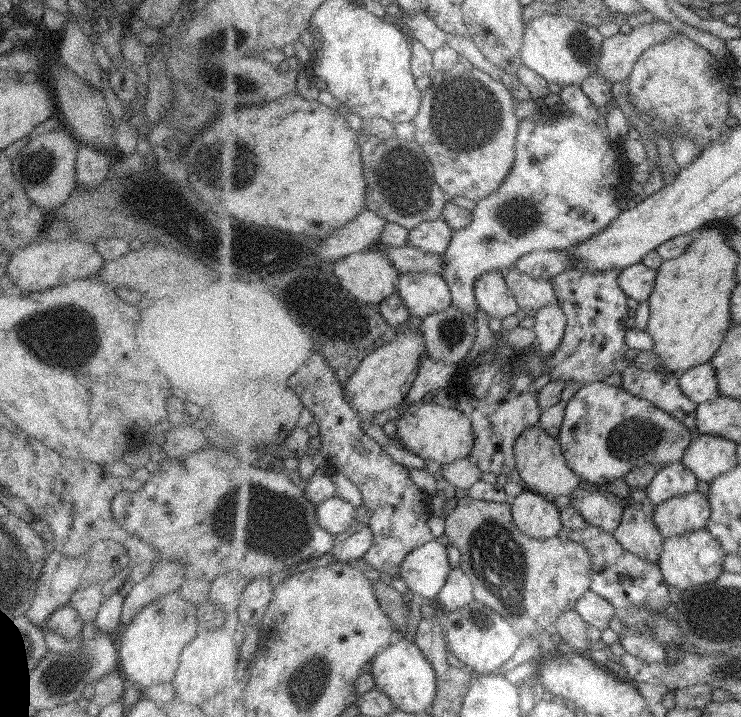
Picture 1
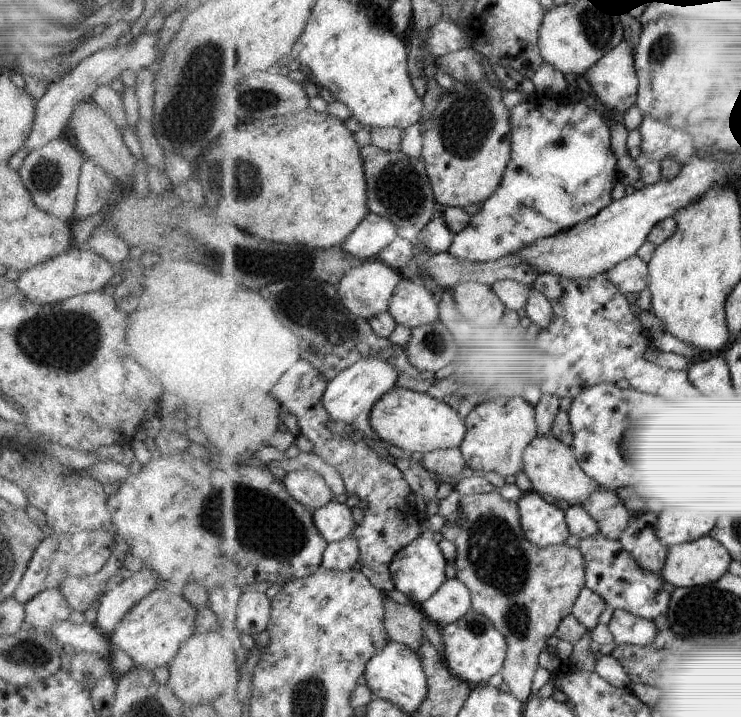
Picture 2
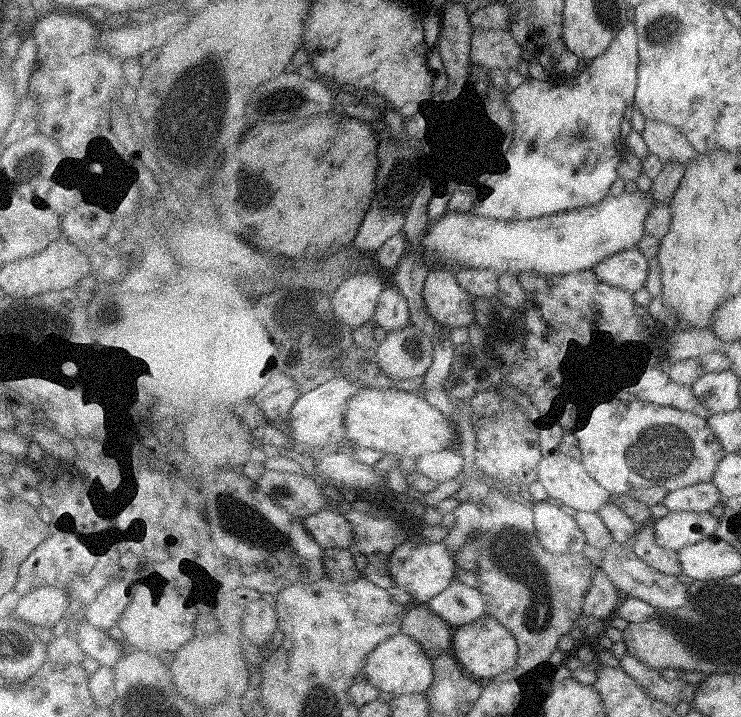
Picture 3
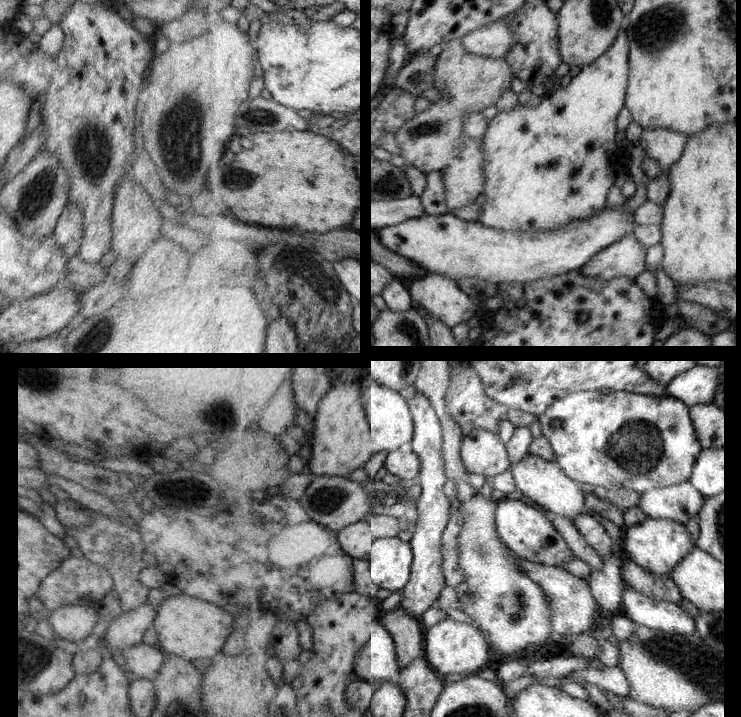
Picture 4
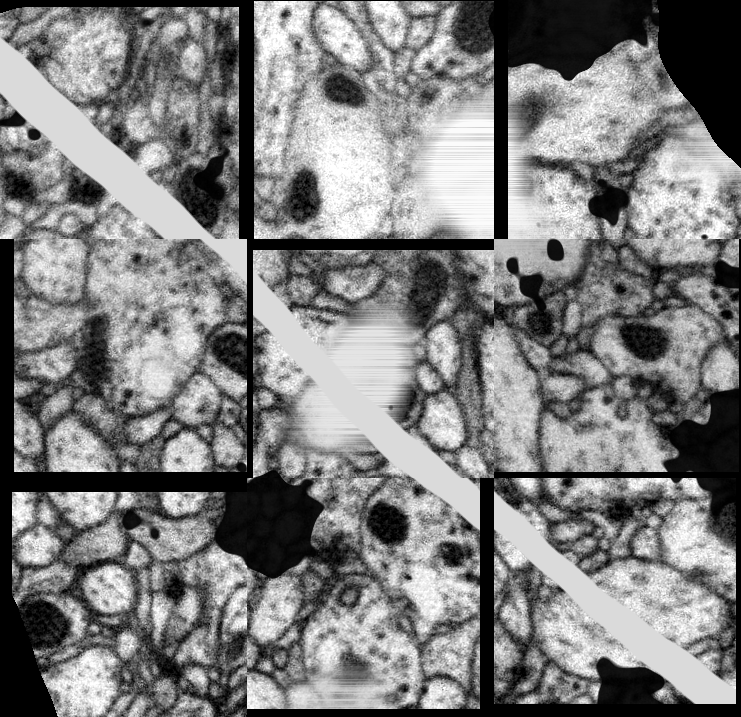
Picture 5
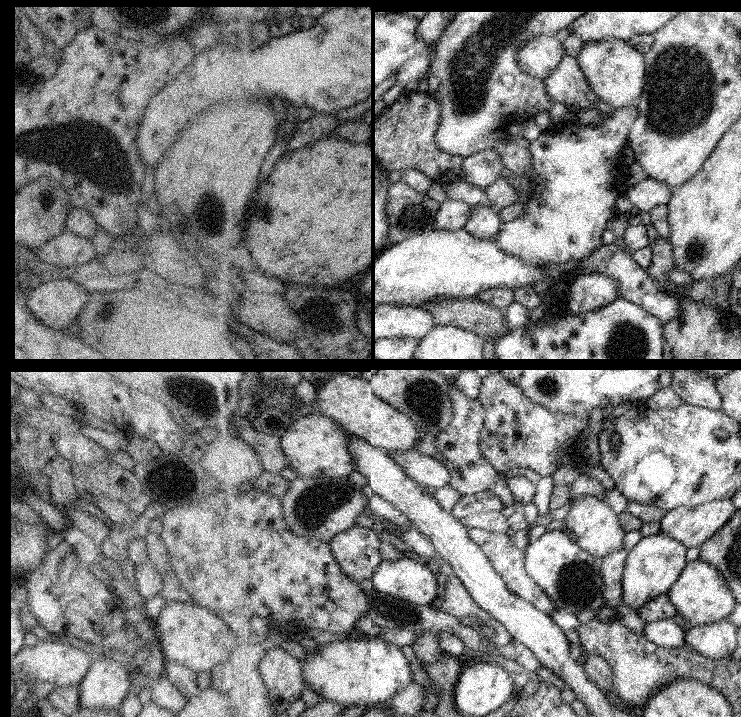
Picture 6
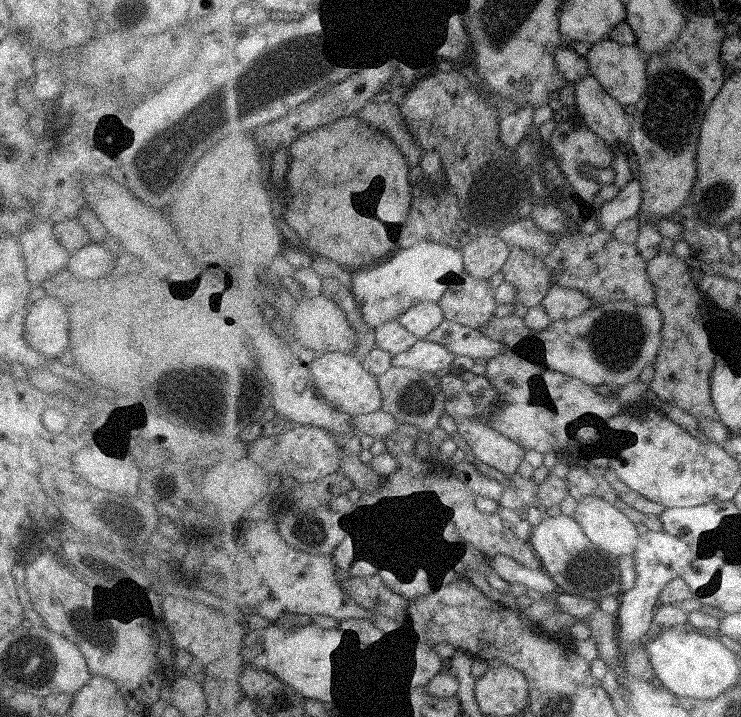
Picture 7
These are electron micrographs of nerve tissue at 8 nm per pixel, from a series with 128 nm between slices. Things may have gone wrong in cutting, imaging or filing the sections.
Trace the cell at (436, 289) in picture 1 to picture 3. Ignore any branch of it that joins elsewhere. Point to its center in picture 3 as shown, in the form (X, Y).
(393, 311)

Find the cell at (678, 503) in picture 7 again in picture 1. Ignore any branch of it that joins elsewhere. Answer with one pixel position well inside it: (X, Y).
(605, 434)

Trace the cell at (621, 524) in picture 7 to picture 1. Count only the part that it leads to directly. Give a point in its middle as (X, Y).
(540, 459)

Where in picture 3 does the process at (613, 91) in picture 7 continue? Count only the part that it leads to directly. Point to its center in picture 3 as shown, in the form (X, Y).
(592, 17)

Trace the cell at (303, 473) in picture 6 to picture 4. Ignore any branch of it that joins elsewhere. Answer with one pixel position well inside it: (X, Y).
(344, 442)

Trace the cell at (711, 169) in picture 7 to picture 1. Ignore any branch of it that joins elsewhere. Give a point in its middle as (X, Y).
(691, 303)

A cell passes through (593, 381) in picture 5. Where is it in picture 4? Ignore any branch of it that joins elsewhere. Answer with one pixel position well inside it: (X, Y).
(435, 200)

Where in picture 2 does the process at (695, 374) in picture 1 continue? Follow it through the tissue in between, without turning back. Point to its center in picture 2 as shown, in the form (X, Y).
(712, 375)

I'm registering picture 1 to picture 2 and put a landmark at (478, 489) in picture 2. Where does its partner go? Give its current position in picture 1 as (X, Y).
(478, 492)

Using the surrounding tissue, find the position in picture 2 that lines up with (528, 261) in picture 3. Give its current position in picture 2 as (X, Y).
(544, 273)

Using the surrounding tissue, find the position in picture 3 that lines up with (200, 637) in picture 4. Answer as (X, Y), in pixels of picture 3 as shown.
(171, 628)

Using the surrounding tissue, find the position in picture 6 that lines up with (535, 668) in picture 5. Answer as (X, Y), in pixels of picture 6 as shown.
(732, 307)

